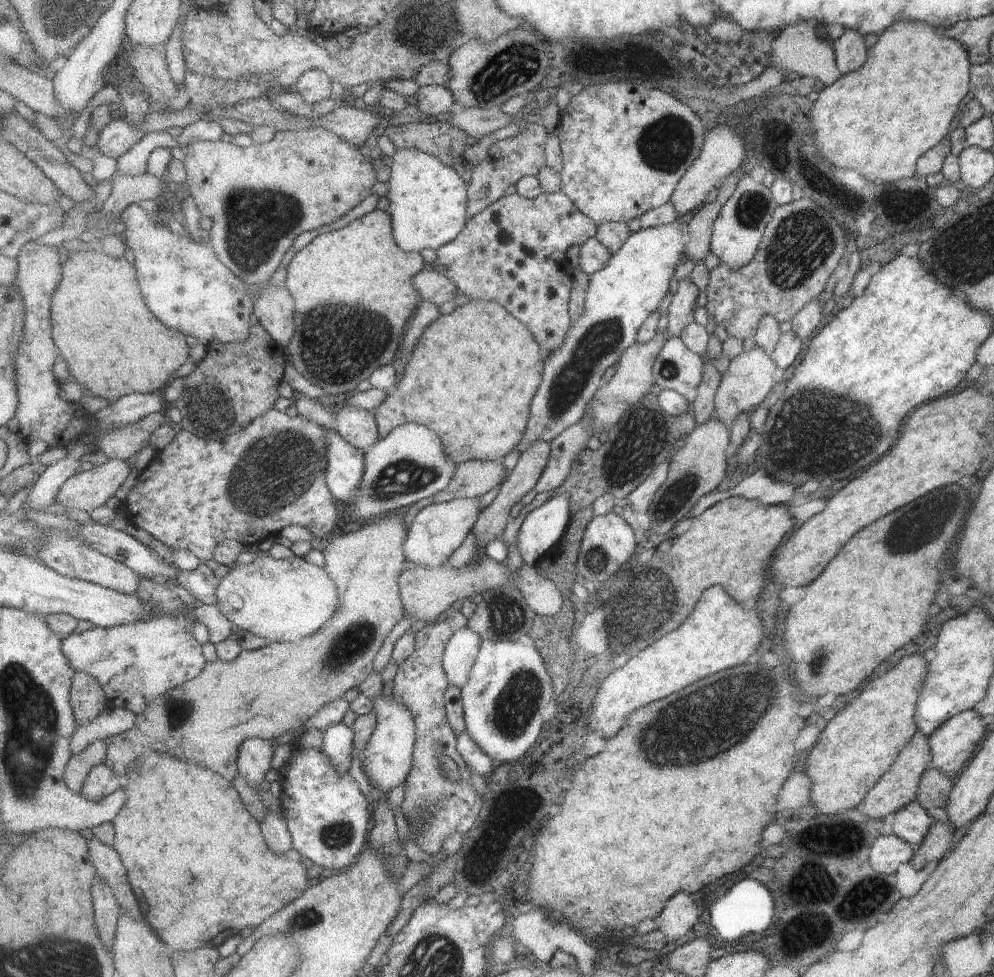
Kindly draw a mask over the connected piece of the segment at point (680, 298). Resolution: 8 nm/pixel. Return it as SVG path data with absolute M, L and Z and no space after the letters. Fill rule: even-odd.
M691 277L678 284L678 289L668 307L666 333L669 339L679 337L687 326L695 322L699 291Z

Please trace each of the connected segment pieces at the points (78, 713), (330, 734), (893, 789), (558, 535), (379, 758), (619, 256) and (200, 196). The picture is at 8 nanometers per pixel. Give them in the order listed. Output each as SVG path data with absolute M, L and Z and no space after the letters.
M78 672L74 676L71 704L79 726L93 722L110 707L106 692L101 688L99 680L85 672Z
M339 723L331 725L323 733L323 743L321 748L323 752L331 758L333 766L337 768L337 772L341 776L348 774L349 768L351 768L351 752L355 742L355 731L345 724Z
M919 730L911 736L911 740L903 746L895 757L895 762L883 773L883 776L867 791L863 800L856 806L857 810L871 818L871 820L883 820L887 814L896 813L901 807L915 801L917 784L923 771L927 769L927 762L931 760L927 736L923 736Z
M569 494L552 498L537 510L528 514L519 534L518 547L524 562L536 566L539 561L545 560L546 554L553 550L567 532L571 517L571 496Z
M384 694L373 700L372 712L377 716L377 728L369 738L370 744L363 750L362 770L367 776L375 795L385 795L399 784L407 782L414 763L417 727L413 712L397 702L395 697L387 698Z
M676 221L659 227L639 229L627 239L625 246L617 254L612 255L609 264L603 270L590 276L590 287L583 316L581 320L571 323L565 344L548 355L544 363L543 384L537 391L536 398L533 399L528 428L516 450L522 453L529 450L535 442L551 443L557 436L561 436L562 432L583 419L589 402L602 387L603 374L624 358L628 348L637 341L637 334L641 327L657 312L661 301L669 293L669 282L671 278L676 277L677 269L683 262L682 254L687 254L687 243L683 242L685 229L687 226Z
M325 127L279 131L271 142L254 142L247 148L222 139L216 142L198 139L185 146L183 152L189 178L187 191L201 216L213 220L209 246L241 282L256 290L270 282L277 272L278 264L299 234L337 222L357 208L377 184L374 161L355 144Z

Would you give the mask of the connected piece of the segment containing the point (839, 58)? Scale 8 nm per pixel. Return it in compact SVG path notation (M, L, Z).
M843 30L839 38L831 41L834 61L842 75L861 68L867 52L863 37L855 30Z

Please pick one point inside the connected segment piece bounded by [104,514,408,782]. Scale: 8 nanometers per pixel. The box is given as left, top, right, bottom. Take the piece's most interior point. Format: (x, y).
(266, 693)

